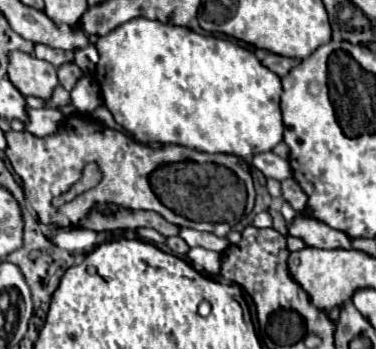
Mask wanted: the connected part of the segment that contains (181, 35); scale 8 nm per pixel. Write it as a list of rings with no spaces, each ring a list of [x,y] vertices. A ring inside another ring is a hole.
[[[133,18],[107,36],[101,36],[97,40],[97,50],[99,50],[99,64],[95,70],[95,80],[101,86],[101,94],[105,100],[107,110],[113,114],[115,122],[125,128],[129,134],[133,134],[135,140],[139,142],[163,142],[163,144],[179,144],[187,148],[195,148],[201,152],[209,154],[235,154],[243,160],[253,158],[259,152],[269,152],[273,146],[277,146],[283,140],[283,120],[281,120],[281,110],[279,110],[279,98],[281,98],[281,78],[273,74],[269,68],[265,68],[253,52],[247,48],[231,42],[231,40],[221,40],[213,36],[201,36],[195,34],[189,28],[183,26],[171,26],[171,24],[161,24],[157,20],[147,20],[147,18]]]

